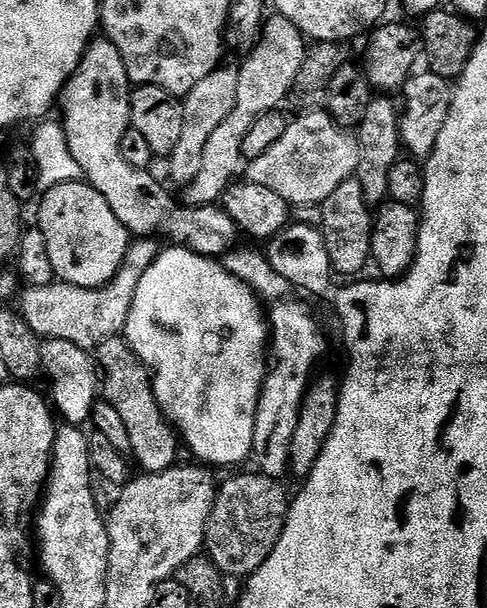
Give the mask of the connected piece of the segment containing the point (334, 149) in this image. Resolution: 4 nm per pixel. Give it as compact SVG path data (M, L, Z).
M304 111L299 114L300 118L289 120L286 127L286 135L266 151L266 155L258 155L258 159L247 162L246 177L258 187L267 187L277 195L282 195L289 205L318 205L323 206L330 195L334 195L335 189L341 183L353 180L358 167L358 151L360 142L347 128L340 126L335 116L327 111Z

